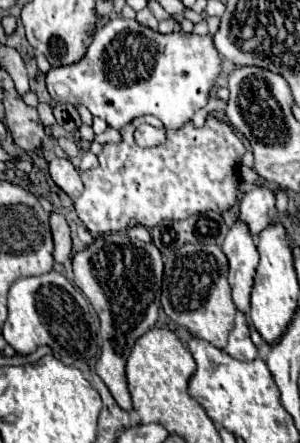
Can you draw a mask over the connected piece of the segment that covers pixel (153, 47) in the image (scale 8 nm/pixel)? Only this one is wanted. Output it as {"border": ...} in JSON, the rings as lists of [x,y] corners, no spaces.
{"border":[[[112,17],[94,33],[94,39],[82,61],[68,67],[54,67],[46,73],[46,87],[54,101],[70,103],[74,107],[84,105],[94,117],[104,119],[114,129],[122,129],[126,123],[142,115],[158,117],[164,129],[178,129],[192,119],[194,111],[202,109],[208,103],[208,97],[216,87],[220,73],[222,73],[222,57],[214,47],[212,35],[194,35],[194,33],[162,35],[150,27],[140,25],[134,19]]]}

